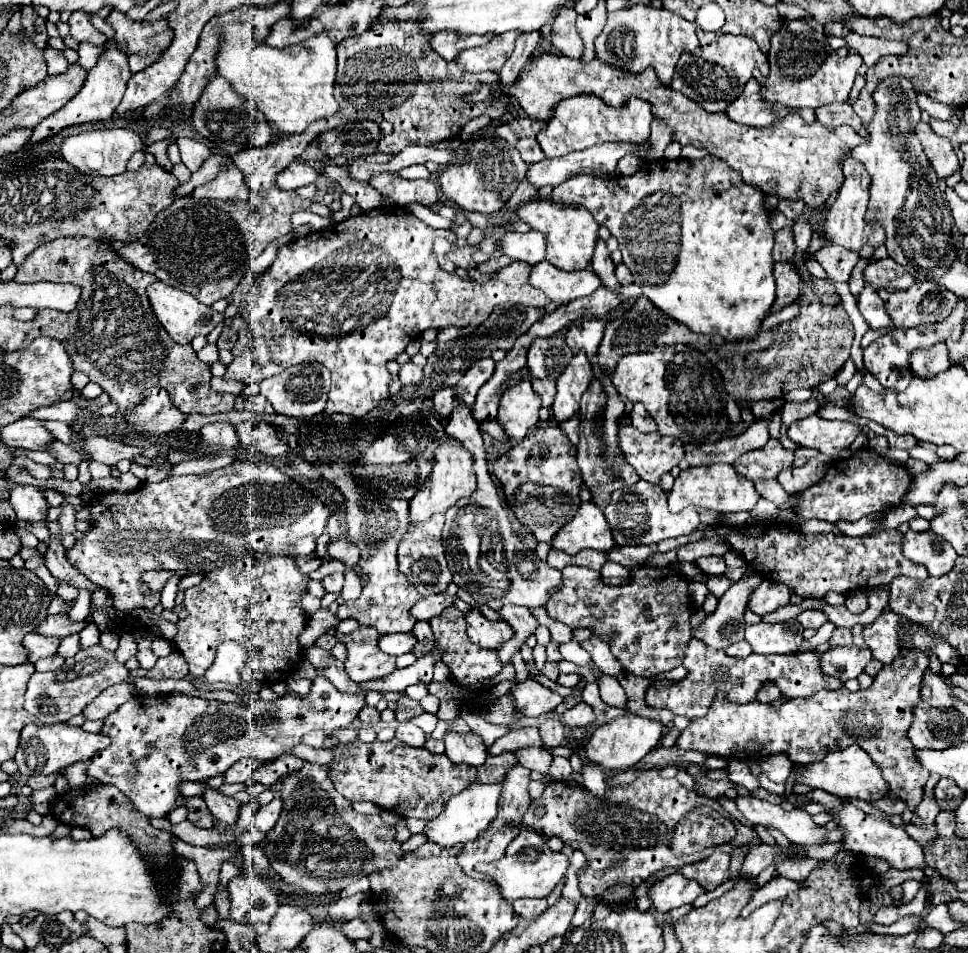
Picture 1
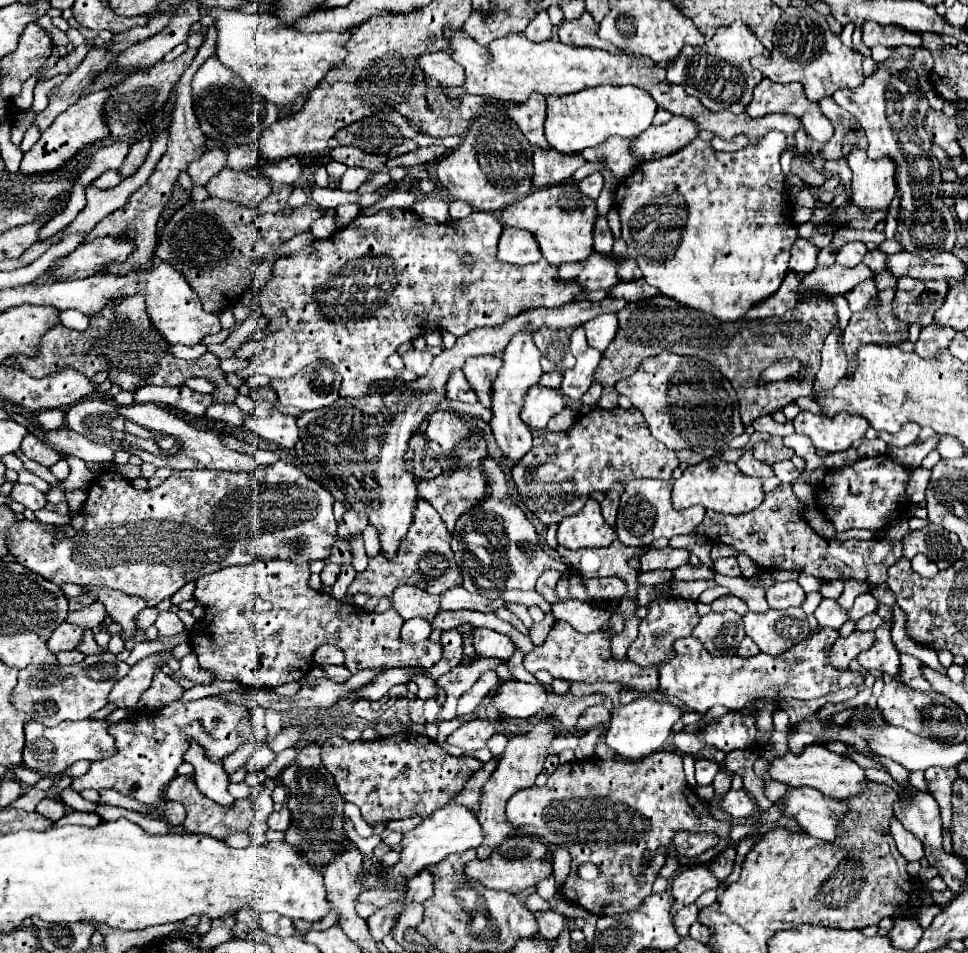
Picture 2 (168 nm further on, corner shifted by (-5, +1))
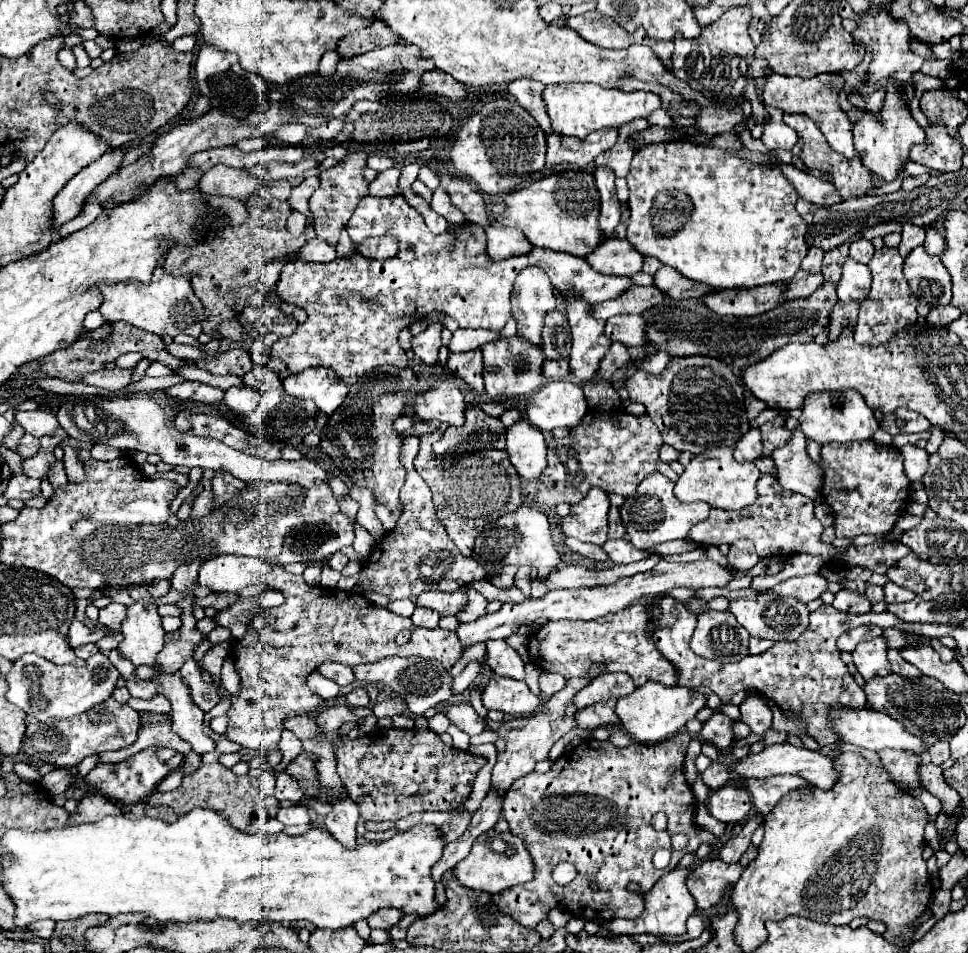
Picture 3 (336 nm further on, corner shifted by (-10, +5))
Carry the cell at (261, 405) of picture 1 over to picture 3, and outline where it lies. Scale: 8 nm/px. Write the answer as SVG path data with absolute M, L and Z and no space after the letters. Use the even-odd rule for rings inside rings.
M254 366L246 376L244 376L244 384L256 386L260 392L266 392L270 388L280 388L282 382L278 378L276 372L272 372L266 366Z

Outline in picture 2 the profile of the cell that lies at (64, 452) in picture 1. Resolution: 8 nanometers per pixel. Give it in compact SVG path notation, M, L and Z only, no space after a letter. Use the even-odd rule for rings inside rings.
M33 434L25 436L25 440L23 440L23 444L21 444L21 452L23 452L27 458L31 458L31 460L35 460L35 462L47 466L47 468L53 466L53 464L59 460L59 454L57 454L53 448L49 448L43 440L39 440L37 436L33 436Z

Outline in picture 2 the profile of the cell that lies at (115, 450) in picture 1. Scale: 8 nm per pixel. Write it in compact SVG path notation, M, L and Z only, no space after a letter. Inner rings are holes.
M67 428L45 432L43 434L43 440L47 444L51 444L51 448L57 448L57 452L77 456L77 458L81 458L85 462L107 464L107 462L113 462L113 458L115 458L115 450L109 448L107 444L91 442L83 434L73 432L73 430L67 430Z

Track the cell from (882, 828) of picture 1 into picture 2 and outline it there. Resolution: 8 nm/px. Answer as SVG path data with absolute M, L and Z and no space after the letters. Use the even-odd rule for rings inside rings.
M793 788L791 792L787 792L785 802L787 802L787 806L785 806L783 814L795 816L797 822L803 826L803 830L807 834L811 834L815 838L821 838L821 840L827 840L827 842L835 842L839 838L839 828L837 826L841 826L845 816L851 814L849 806L843 800L825 796L817 788Z

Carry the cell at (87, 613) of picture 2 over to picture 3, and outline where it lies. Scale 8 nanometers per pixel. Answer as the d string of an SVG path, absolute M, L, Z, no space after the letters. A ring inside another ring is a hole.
M110 602L106 608L100 610L100 616L102 616L102 626L110 630L120 630L122 622L126 620L126 606Z

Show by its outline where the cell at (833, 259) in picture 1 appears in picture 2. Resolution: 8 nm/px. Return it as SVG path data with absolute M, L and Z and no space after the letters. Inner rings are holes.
M849 242L837 252L837 264L853 268L863 262L863 256L867 254L867 248L863 242Z

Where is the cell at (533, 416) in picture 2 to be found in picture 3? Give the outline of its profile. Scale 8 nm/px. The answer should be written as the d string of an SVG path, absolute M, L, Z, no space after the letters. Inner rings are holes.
M550 380L526 400L526 414L542 432L560 426L576 428L588 414L588 402L582 386L570 380Z

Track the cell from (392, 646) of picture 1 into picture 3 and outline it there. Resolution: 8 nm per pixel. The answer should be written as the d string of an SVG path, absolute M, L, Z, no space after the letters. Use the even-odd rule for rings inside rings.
M416 606L414 614L412 614L414 626L420 626L420 628L434 628L434 626L438 626L438 620L440 620L440 614L432 608Z

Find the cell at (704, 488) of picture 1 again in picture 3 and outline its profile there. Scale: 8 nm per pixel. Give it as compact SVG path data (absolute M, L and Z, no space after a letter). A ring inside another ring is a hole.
M718 446L696 454L678 478L674 486L674 496L680 502L708 502L710 506L722 510L738 510L754 504L758 496L756 480L760 478L760 470L754 462L736 462L732 452L734 448L730 446Z

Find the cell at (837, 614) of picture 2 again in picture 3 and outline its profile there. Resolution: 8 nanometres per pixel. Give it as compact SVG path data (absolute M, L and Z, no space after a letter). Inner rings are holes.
M840 590L832 604L834 604L834 608L840 608L840 612L864 614L864 612L872 610L872 602L866 598L866 594L854 592L854 590Z

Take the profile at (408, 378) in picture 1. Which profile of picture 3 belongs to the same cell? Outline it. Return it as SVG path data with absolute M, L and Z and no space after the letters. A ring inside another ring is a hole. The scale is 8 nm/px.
M432 322L424 332L412 338L412 350L424 364L438 362L438 350L442 346L442 340L440 340L442 328L444 328L442 322Z

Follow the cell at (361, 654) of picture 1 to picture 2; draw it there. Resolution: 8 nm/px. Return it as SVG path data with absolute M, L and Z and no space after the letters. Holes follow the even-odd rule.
M261 560L261 562L251 562L251 564L245 564L245 566L229 566L229 568L223 568L223 570L217 570L213 574L207 574L207 576L201 576L197 580L197 588L195 588L195 598L199 602L203 602L203 608L205 608L205 616L199 620L199 628L195 632L191 632L191 646L193 646L193 652L197 654L199 658L199 668L201 670L209 670L213 672L213 676L217 680L235 680L235 682L241 682L243 686L249 686L249 688L275 688L279 684L287 684L287 682L293 682L293 680L301 680L303 676L309 674L311 666L313 666L313 652L319 644L335 644L339 646L343 652L345 652L345 668L351 670L351 674L357 674L359 670L371 670L371 668L405 668L405 666L421 666L421 668L429 668L431 664L435 664L439 658L441 658L441 644L437 642L431 642L427 640L427 646L413 646L413 644L401 644L399 640L399 630L401 630L401 618L397 616L397 612L393 612L393 609L379 614L367 614L365 610L353 606L351 602L343 602L343 600L335 600L333 596L329 594L323 594L323 592L315 592L311 590L309 586L309 562L293 562L293 560Z

